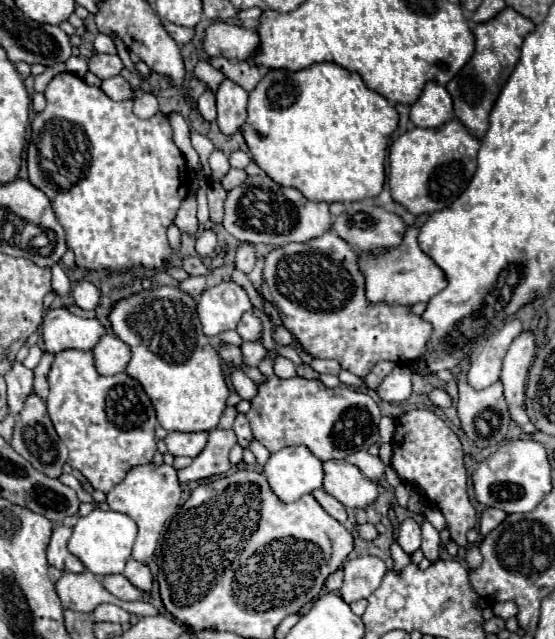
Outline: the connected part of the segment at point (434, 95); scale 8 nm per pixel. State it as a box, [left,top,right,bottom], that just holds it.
[410,81,454,127]

